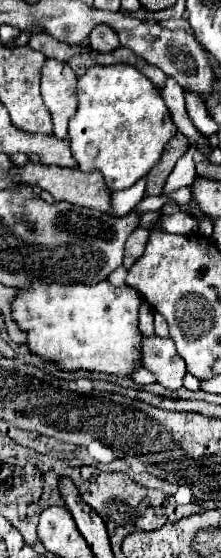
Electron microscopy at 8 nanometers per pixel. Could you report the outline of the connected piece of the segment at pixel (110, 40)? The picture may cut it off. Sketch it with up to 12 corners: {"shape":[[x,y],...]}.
{"shape":[[98,24],[88,36],[96,52],[112,52],[120,46],[110,26]]}

